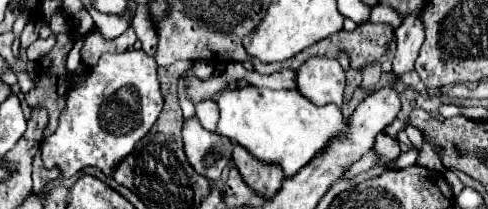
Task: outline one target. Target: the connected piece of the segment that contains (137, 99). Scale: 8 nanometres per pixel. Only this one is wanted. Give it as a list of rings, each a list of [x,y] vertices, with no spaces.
[[[127,50],[121,54],[103,54],[99,62],[89,70],[87,80],[79,88],[71,88],[67,94],[65,108],[59,116],[57,130],[39,142],[39,152],[43,166],[47,170],[59,168],[59,180],[71,178],[77,172],[81,172],[87,166],[99,168],[105,176],[111,176],[113,170],[119,166],[125,156],[129,156],[135,148],[135,144],[151,130],[157,116],[161,114],[163,98],[159,92],[157,82],[157,62],[153,56],[145,54],[143,50]]]

